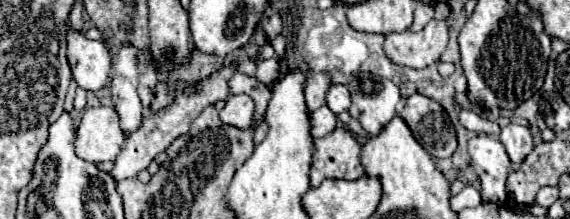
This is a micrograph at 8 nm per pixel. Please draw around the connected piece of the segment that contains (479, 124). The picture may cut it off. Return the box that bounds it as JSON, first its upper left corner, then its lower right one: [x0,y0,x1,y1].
[459,110,501,134]

